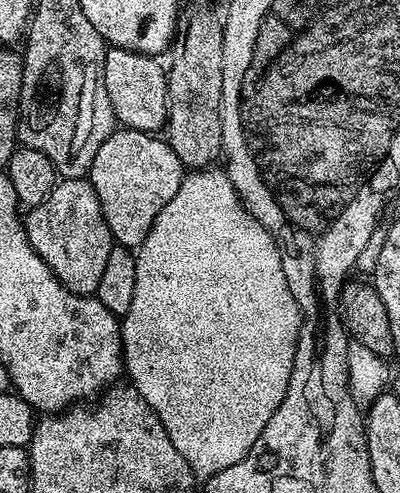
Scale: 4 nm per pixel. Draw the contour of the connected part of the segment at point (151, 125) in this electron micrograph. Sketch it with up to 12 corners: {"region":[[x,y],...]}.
{"region":[[109,46],[104,84],[117,124],[160,133],[168,73],[154,55]]}

